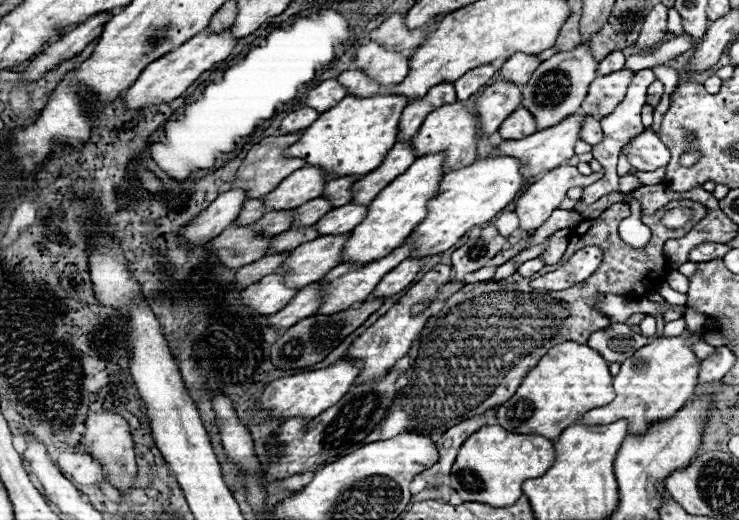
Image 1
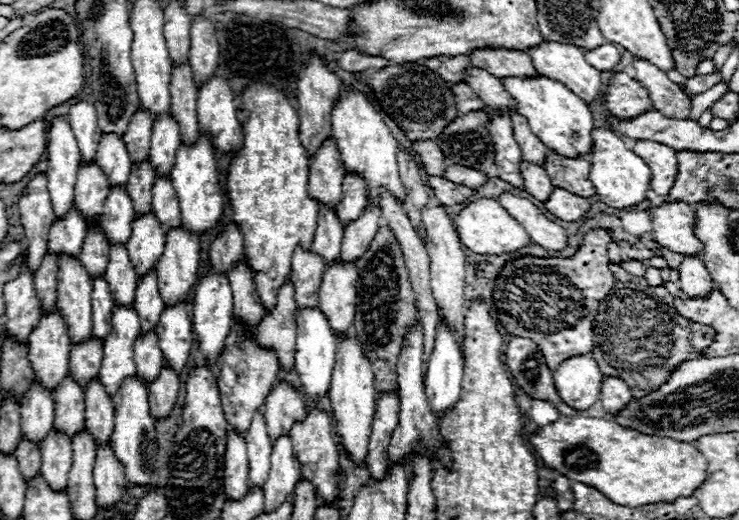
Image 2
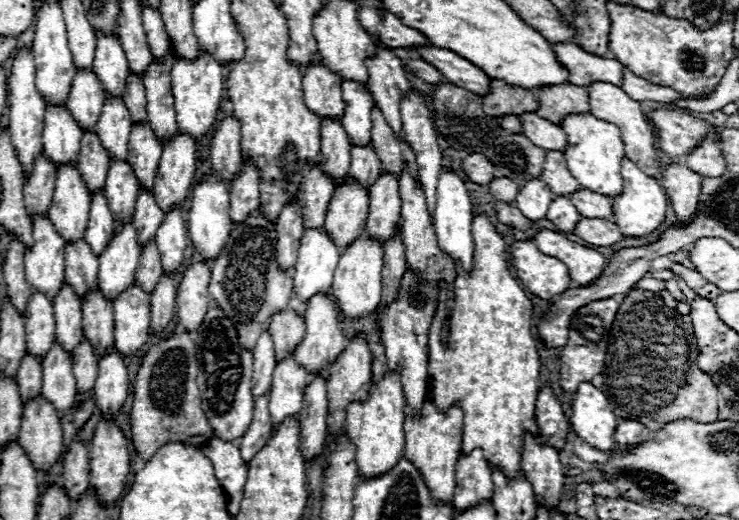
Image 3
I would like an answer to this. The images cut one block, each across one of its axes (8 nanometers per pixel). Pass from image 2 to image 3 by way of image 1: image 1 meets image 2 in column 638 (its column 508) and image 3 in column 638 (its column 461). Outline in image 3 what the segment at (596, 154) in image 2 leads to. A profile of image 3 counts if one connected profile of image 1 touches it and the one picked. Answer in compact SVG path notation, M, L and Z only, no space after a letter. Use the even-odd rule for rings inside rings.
M624 158L624 162L622 162L622 176L624 176L624 192L612 204L614 224L618 224L618 228L624 236L646 238L666 220L668 196L654 178L640 172L640 168L636 168L634 162L630 162L628 158Z

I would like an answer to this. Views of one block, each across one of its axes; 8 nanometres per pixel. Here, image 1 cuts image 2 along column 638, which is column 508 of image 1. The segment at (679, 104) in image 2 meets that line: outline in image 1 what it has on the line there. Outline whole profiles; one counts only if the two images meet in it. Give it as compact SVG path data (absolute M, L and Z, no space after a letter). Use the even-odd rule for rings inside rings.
M514 54L510 56L502 68L500 68L500 80L504 82L512 82L516 86L524 86L528 84L530 76L534 74L534 70L538 68L538 56L526 56L526 54Z

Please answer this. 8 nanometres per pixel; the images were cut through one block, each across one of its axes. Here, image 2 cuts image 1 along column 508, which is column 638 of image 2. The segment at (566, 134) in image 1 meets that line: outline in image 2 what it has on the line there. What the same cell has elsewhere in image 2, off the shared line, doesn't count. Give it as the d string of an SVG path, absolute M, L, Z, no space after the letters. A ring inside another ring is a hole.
M636 140L632 150L652 170L650 188L660 196L666 196L670 192L670 188L674 186L674 180L676 180L676 174L678 174L676 150L670 148L670 146L664 146L660 142L652 142L652 140Z

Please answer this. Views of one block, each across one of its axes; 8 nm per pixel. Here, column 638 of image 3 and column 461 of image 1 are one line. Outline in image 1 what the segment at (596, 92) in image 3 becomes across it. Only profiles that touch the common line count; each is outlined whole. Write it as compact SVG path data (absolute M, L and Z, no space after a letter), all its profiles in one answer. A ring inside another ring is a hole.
M460 102L456 104L446 104L440 106L438 110L430 112L424 120L424 124L420 126L416 138L412 138L412 146L414 146L414 156L426 156L432 152L444 152L446 160L444 160L444 168L442 172L452 172L454 168L464 168L464 164L472 164L472 160L476 160L476 116L472 112L466 110L466 106L462 106Z

